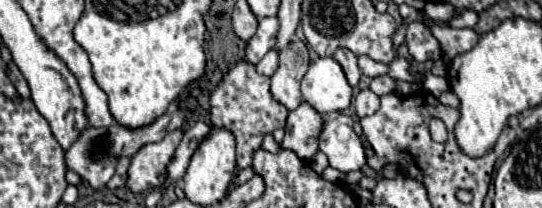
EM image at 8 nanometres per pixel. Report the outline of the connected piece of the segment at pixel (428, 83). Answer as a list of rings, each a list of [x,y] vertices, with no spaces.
[[[429,72],[429,74],[425,76],[423,88],[425,88],[427,92],[431,92],[433,96],[439,96],[441,92],[449,90],[449,82],[447,82],[447,78],[443,78],[443,76],[435,76],[435,74]]]

